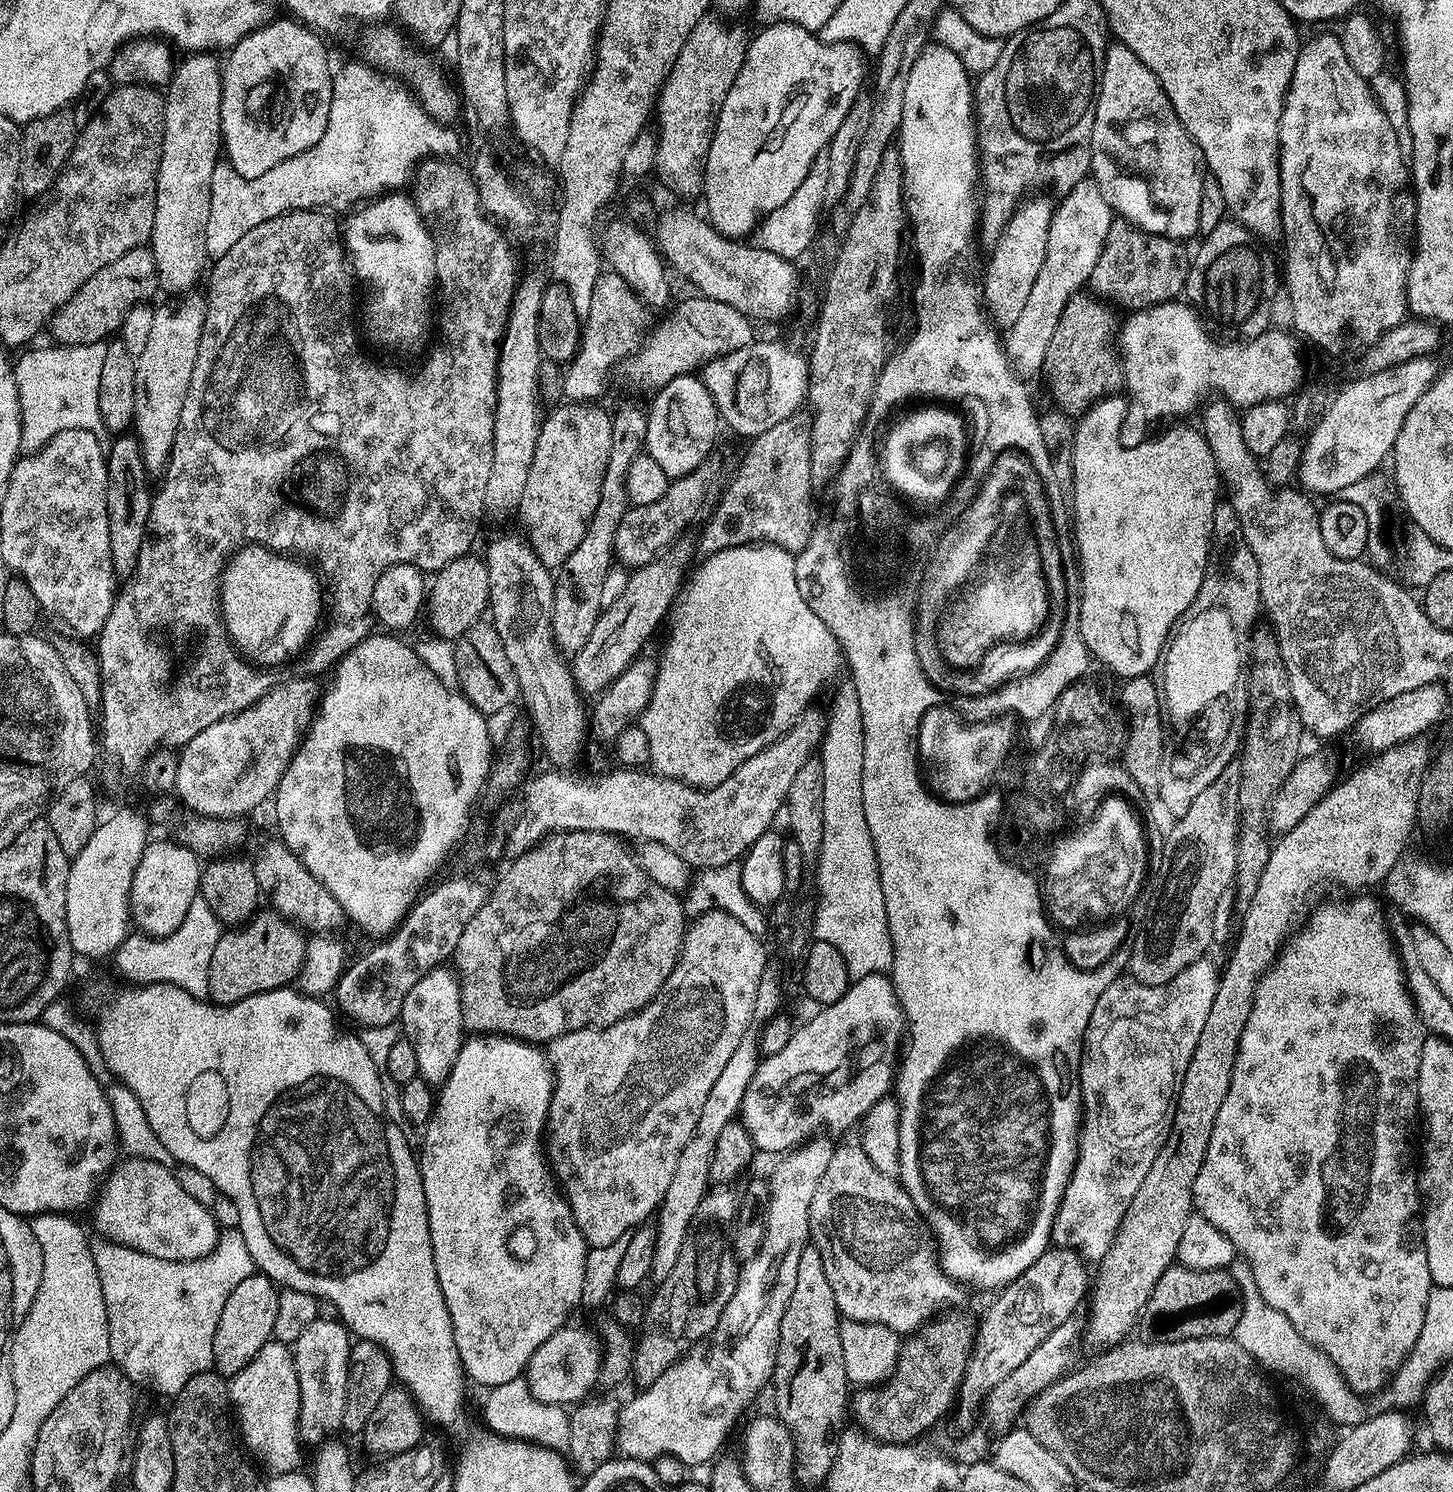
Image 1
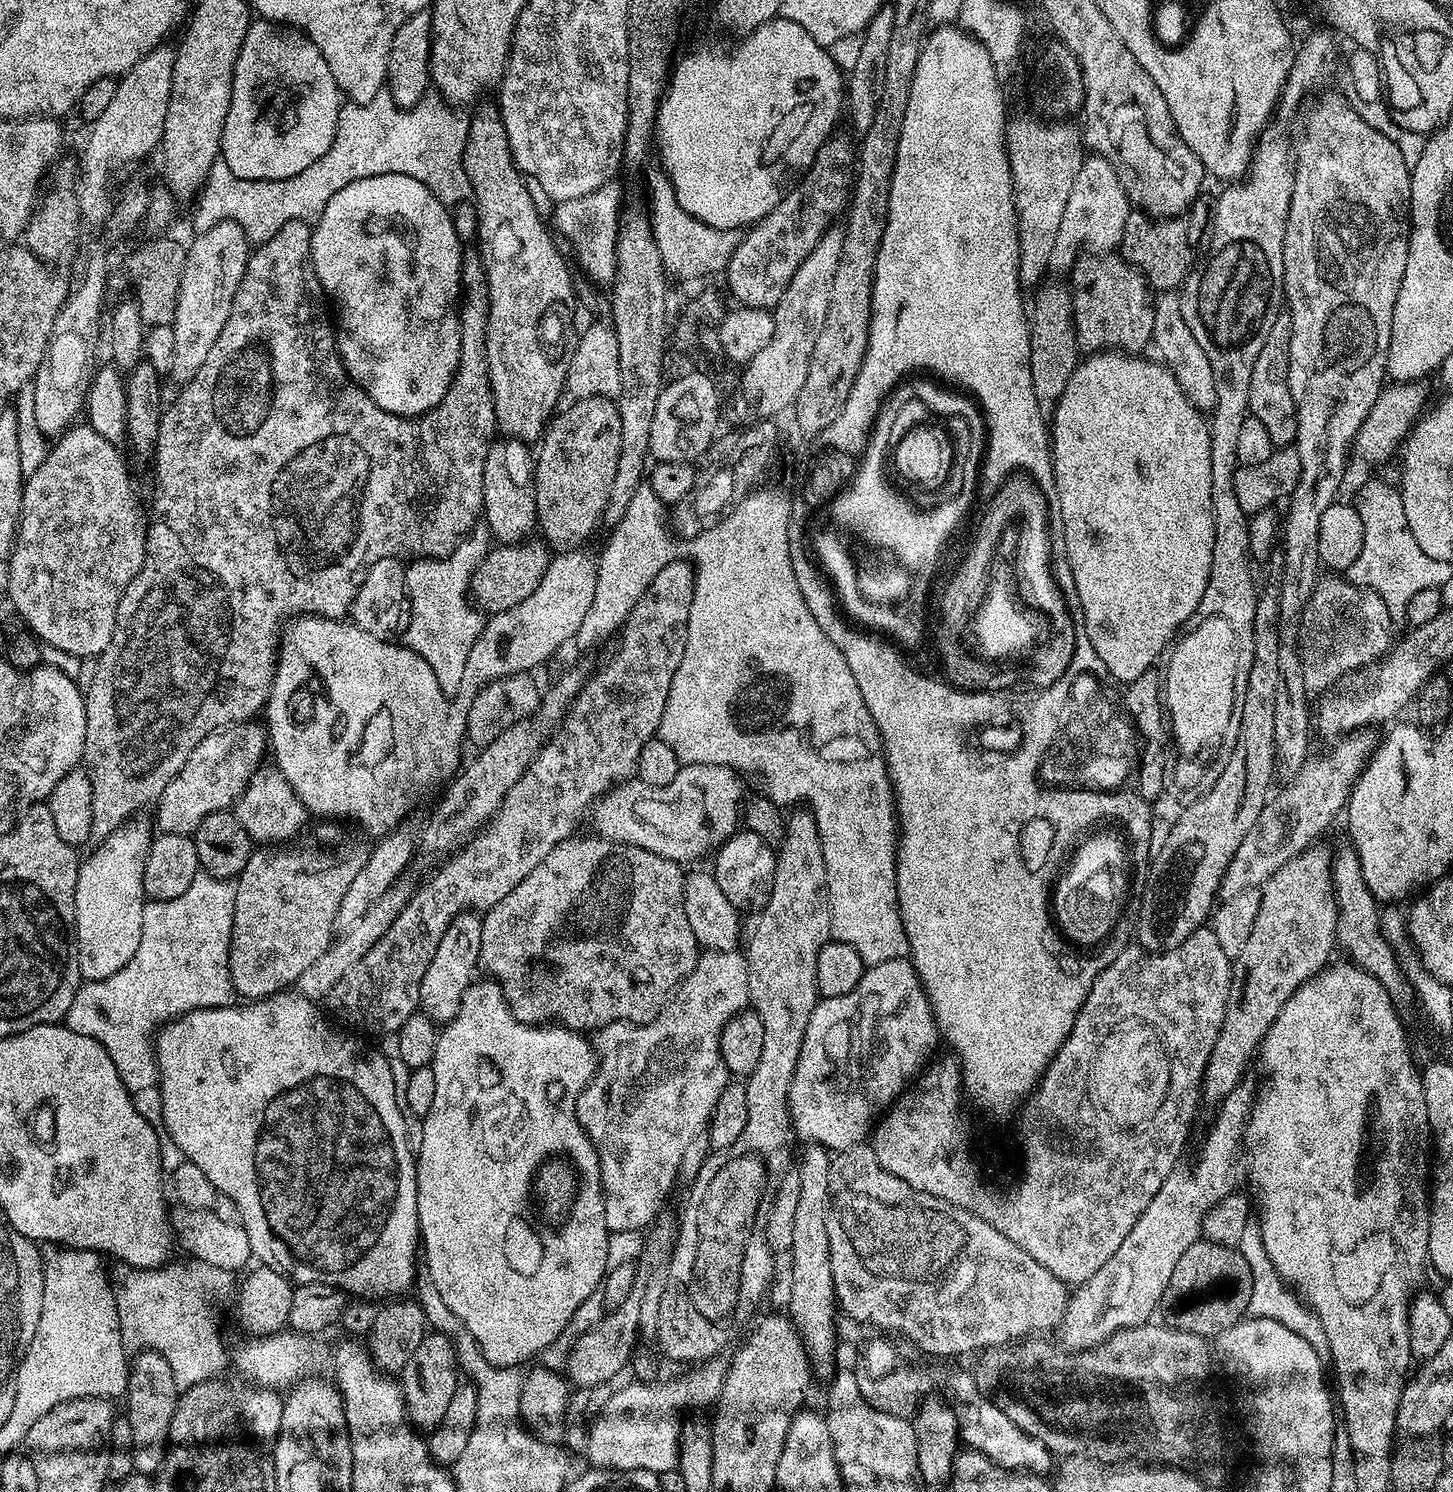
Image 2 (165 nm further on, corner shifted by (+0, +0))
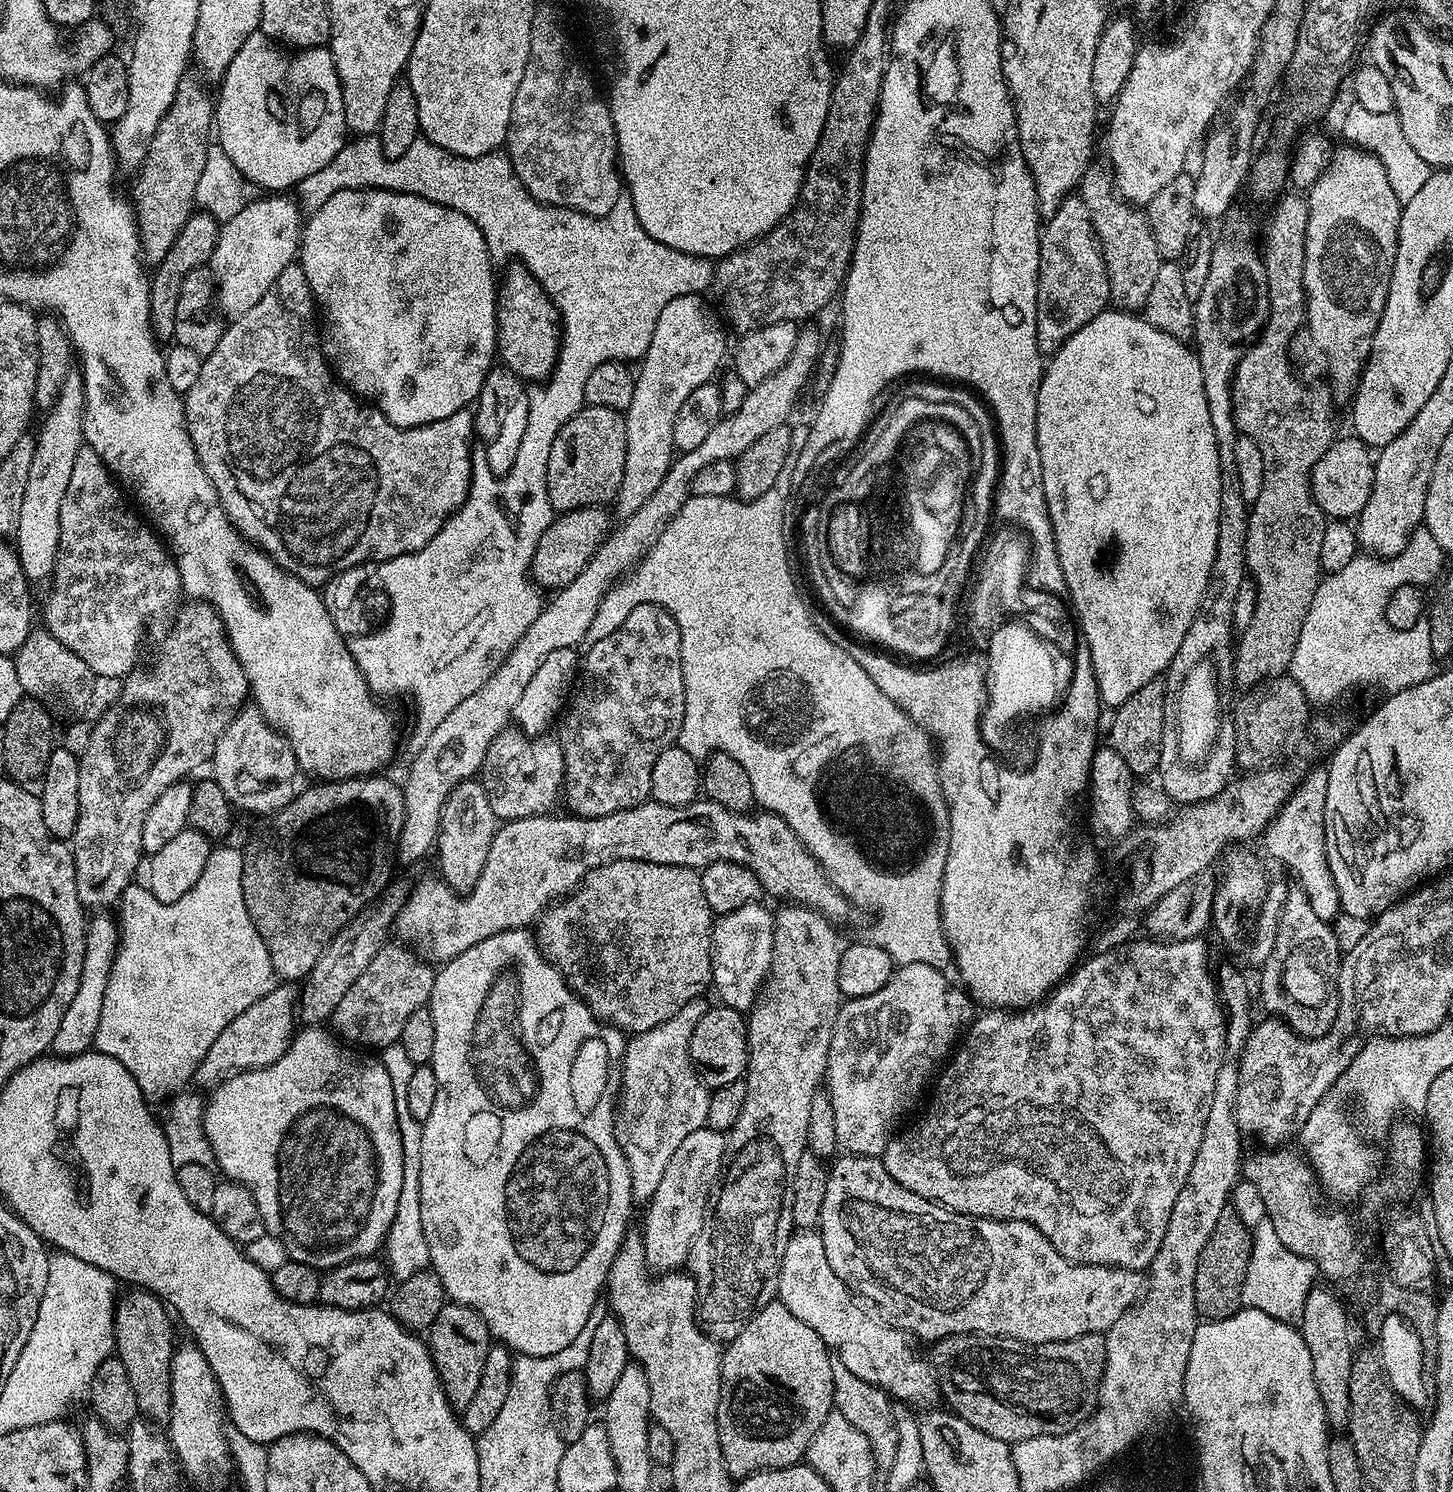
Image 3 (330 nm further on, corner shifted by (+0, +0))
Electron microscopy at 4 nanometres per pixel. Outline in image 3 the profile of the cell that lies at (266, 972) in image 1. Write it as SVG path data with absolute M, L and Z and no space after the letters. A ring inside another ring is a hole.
M384 774L358 776L355 780L316 782L313 785L313 788L308 788L305 792L297 791L293 795L292 801L285 808L280 808L271 813L269 820L272 821L261 832L254 833L252 841L246 846L243 845L242 848L244 858L244 865L242 866L242 898L246 902L246 910L250 914L254 926L262 934L266 950L270 950L270 962L274 966L276 975L284 982L303 981L310 974L314 962L318 962L318 958L322 958L322 950L326 950L326 946L336 937L338 930L345 928L358 913L364 911L369 902L375 901L380 893L388 887L393 879L394 845L400 839L400 831L404 825L406 802L404 801L403 787L399 783L395 784L394 781L387 780Z

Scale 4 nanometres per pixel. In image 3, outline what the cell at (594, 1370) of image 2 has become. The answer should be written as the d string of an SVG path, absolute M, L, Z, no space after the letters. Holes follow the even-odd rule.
M705 1126L694 1130L694 1134L687 1136L678 1145L678 1150L674 1150L662 1173L662 1182L658 1182L658 1190L654 1190L652 1199L646 1205L648 1214L642 1227L644 1263L653 1273L675 1272L687 1265L690 1246L694 1246L694 1238L698 1238L709 1215L710 1201L721 1179L729 1148L725 1133Z

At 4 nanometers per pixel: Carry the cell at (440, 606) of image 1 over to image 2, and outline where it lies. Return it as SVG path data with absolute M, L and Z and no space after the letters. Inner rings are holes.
M532 538L527 542L507 546L493 547L472 576L470 596L475 607L485 613L493 614L510 610L511 607L517 606L526 598L530 598L534 590L538 589L539 583L542 582L549 561L550 549L540 538Z

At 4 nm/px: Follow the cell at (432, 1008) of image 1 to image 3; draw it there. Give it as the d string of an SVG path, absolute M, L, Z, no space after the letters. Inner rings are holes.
M468 779L454 786L446 798L445 805L442 806L442 818L434 852L435 855L440 855L439 875L455 892L467 894L478 882L482 866L486 866L486 854L490 854L497 827L494 810L490 810L490 798L479 779Z

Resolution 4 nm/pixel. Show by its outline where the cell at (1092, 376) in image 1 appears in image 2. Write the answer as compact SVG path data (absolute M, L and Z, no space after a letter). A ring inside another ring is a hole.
M1081 254L1070 269L1070 291L1072 293L1072 325L1076 331L1076 345L1084 354L1095 354L1109 350L1119 350L1125 354L1143 353L1144 347L1152 344L1154 334L1154 292L1148 287L1148 280L1132 264L1125 262L1124 257L1119 254Z

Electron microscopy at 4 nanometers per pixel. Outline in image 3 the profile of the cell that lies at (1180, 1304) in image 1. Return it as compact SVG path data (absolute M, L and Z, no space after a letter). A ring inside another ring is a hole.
M1224 1208L1214 1234L1210 1234L1210 1242L1202 1246L1202 1258L1198 1258L1198 1274L1194 1274L1196 1310L1204 1320L1224 1320L1240 1311L1244 1303L1242 1286L1246 1282L1251 1253L1252 1232L1242 1222L1242 1218L1238 1218L1233 1208Z

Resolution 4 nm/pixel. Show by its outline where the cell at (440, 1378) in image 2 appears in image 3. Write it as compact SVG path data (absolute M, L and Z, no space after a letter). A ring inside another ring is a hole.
M448 1302L434 1318L433 1324L426 1329L426 1343L448 1400L455 1410L462 1412L478 1390L486 1354L492 1345L491 1332L483 1318L472 1308Z

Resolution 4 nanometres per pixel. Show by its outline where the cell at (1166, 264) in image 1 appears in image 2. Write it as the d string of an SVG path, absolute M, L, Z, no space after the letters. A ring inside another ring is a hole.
M1139 210L1129 211L1126 218L1119 255L1140 271L1147 278L1148 287L1157 293L1176 292L1188 279L1188 273L1193 267L1192 240L1188 237L1186 221L1184 218L1153 218Z

